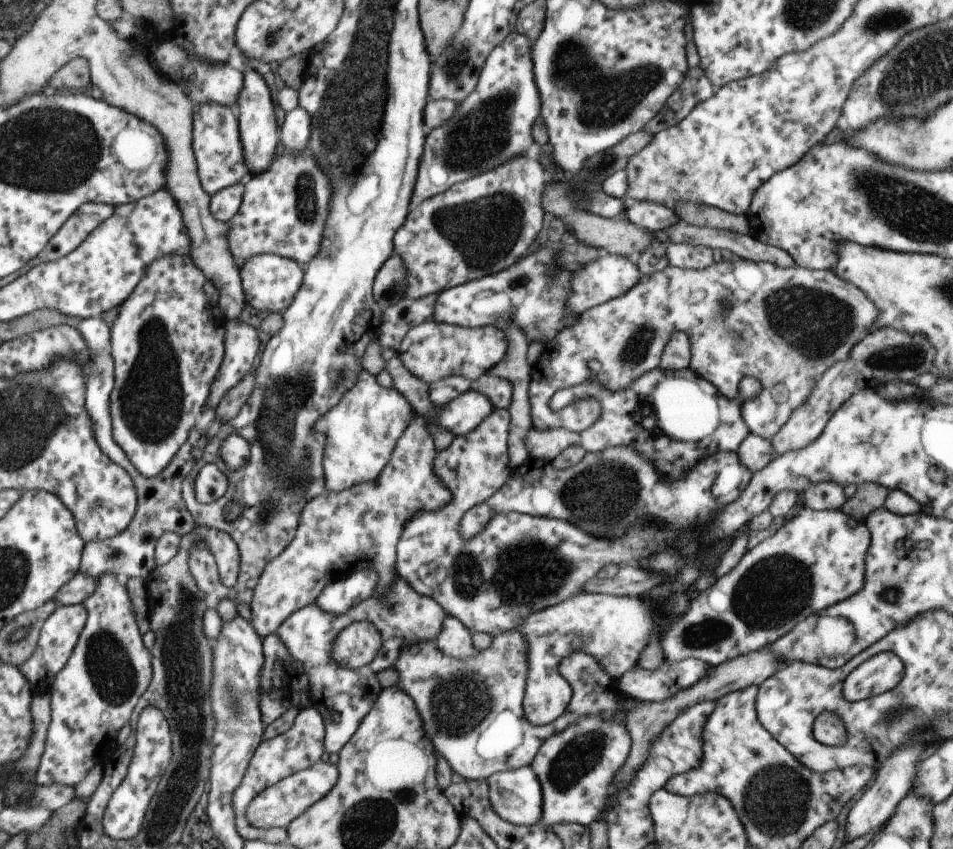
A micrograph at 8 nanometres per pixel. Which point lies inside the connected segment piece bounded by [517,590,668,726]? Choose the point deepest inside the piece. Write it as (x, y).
(612, 628)

